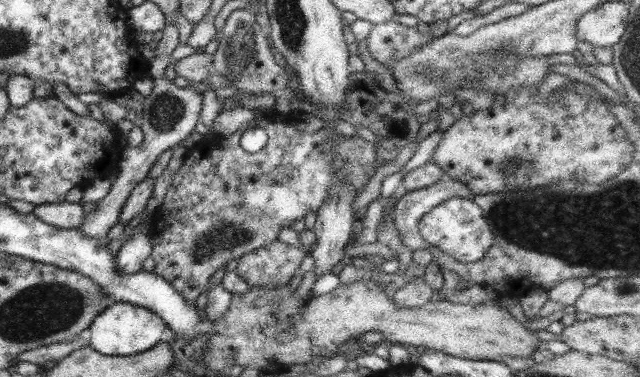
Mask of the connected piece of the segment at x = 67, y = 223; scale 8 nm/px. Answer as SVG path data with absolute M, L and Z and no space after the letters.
M62 202L35 206L32 215L56 229L74 229L80 225L84 212L79 203Z

